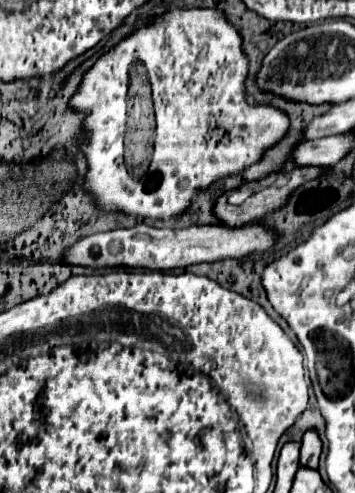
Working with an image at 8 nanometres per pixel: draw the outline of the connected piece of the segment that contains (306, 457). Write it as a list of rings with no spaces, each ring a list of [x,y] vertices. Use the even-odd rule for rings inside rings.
[[[314,430],[306,432],[304,440],[302,440],[302,448],[300,448],[300,466],[316,470],[320,452],[322,452],[322,442],[320,442],[318,434]]]

